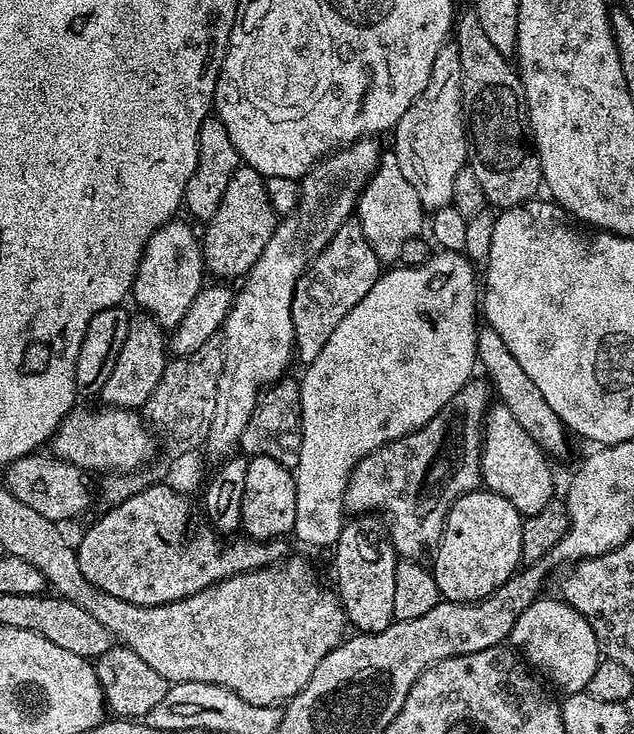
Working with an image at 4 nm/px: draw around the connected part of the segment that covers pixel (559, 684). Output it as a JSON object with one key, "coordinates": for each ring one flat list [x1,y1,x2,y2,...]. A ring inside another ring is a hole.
{"coordinates":[[537,598,526,610,522,610,518,622,514,622,512,627,511,647,537,673,545,672,549,680,547,683,553,689,561,688,564,694,585,691,602,659,598,638,594,638,590,622,586,622,586,618,565,604,563,599,544,599]]}

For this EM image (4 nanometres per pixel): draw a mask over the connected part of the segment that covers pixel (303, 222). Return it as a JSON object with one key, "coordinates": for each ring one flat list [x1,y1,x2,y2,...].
{"coordinates":[[365,138,363,140,356,140,352,144,345,144,344,147,335,149,331,154,319,160,316,165,307,172,306,175,299,181,300,197,298,198,298,206,293,212,287,213,277,223,274,234,270,234,270,242,266,242,266,248,262,250,262,254,258,254,258,262,254,262,254,266,249,270,248,275,243,277,244,284,233,295,232,309,228,312,228,317,224,319,224,327,222,329,222,339,224,342,224,361,222,362,222,378,218,378,218,402,214,402,214,422,210,422,210,434,206,441,207,451,212,452,228,452,224,454,232,454,237,451,240,439,242,438,242,430,246,430,246,422,250,422,250,414,254,414,254,406,258,402,260,393,268,387,269,384,276,383,285,375,284,372,288,368,288,363,293,363,294,349,297,347,297,340,294,338,294,318,292,317,292,303,294,302,294,290,296,283,302,278,302,274,308,269,312,259,318,254,322,254,322,250,330,242,330,238,334,238,334,234,338,234,338,230,343,224,349,223,350,217,353,215,356,202,360,199,360,191,364,189,364,185,368,183,372,177,372,171,380,165,380,153,382,151,381,145,376,145,377,141,372,138]]}

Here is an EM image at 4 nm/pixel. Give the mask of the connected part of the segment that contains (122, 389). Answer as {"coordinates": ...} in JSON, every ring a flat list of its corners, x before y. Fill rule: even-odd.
{"coordinates":[[137,311,128,321,126,342,122,342,122,350,118,350,118,362,114,362,114,370,110,370,110,378,106,378,106,386,98,393,105,405,129,410,143,409,144,404,154,392,154,386,164,373,166,363,166,332,154,317,146,312]]}

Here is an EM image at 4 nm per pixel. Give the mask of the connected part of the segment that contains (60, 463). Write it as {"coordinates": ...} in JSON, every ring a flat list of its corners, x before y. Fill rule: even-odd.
{"coordinates":[[33,454,23,456,9,464,3,473,3,483,10,494,18,498,18,502,26,502,30,510,38,510,42,518,50,518,57,522,72,520,80,516,92,504,92,492,88,489,89,477,85,469,65,460,58,460,51,454]]}

